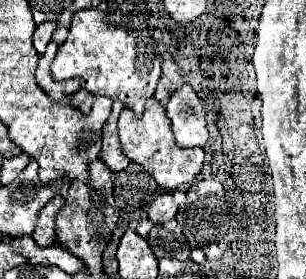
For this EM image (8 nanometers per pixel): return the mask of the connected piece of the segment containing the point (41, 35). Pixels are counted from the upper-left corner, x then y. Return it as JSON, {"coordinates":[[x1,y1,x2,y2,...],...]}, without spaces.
{"coordinates":[[50,21,50,23,40,23,40,25,36,27,36,31,34,31,34,47,36,47,38,53,42,53,42,51,46,49,46,45,50,43,54,29,56,29,56,23,54,23,54,21]]}

